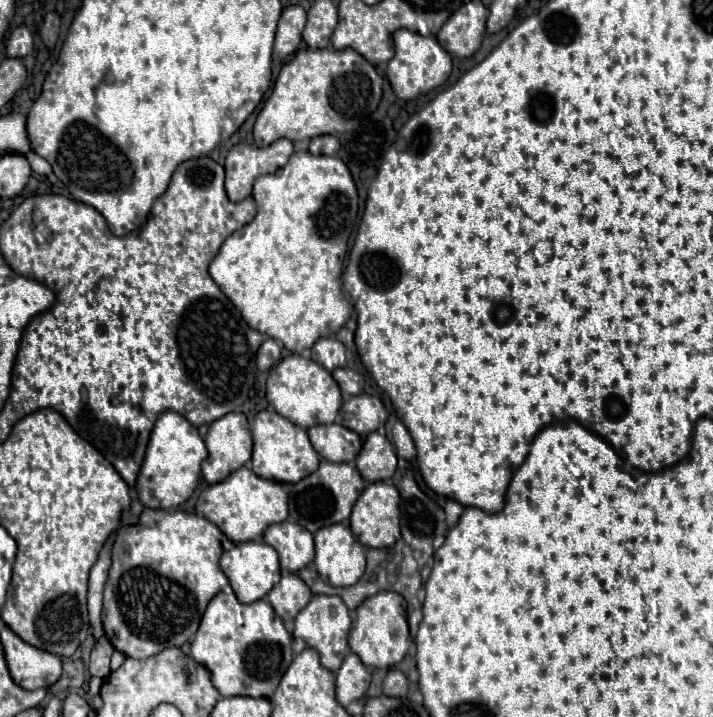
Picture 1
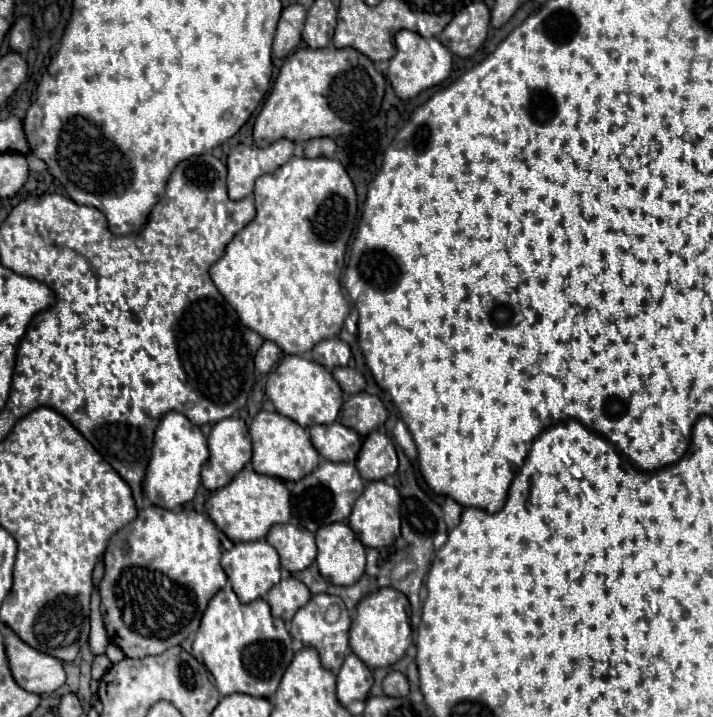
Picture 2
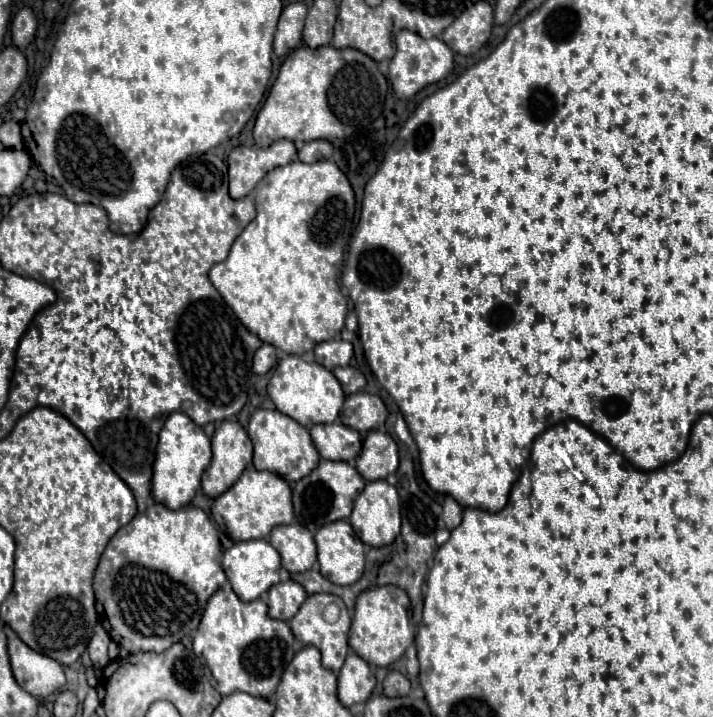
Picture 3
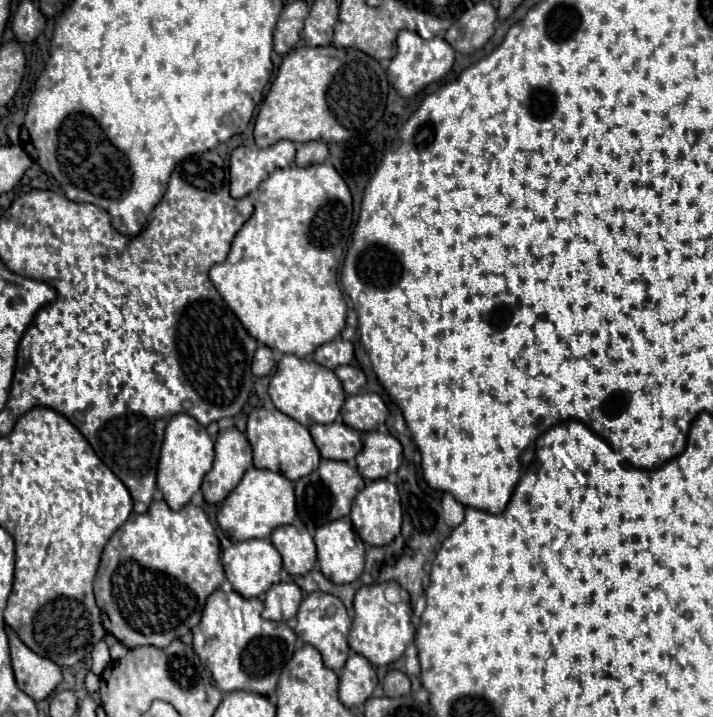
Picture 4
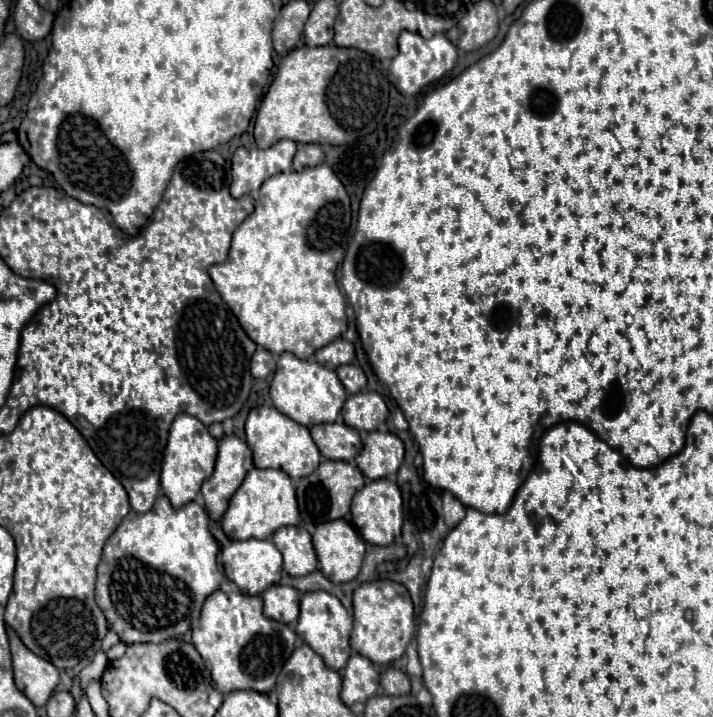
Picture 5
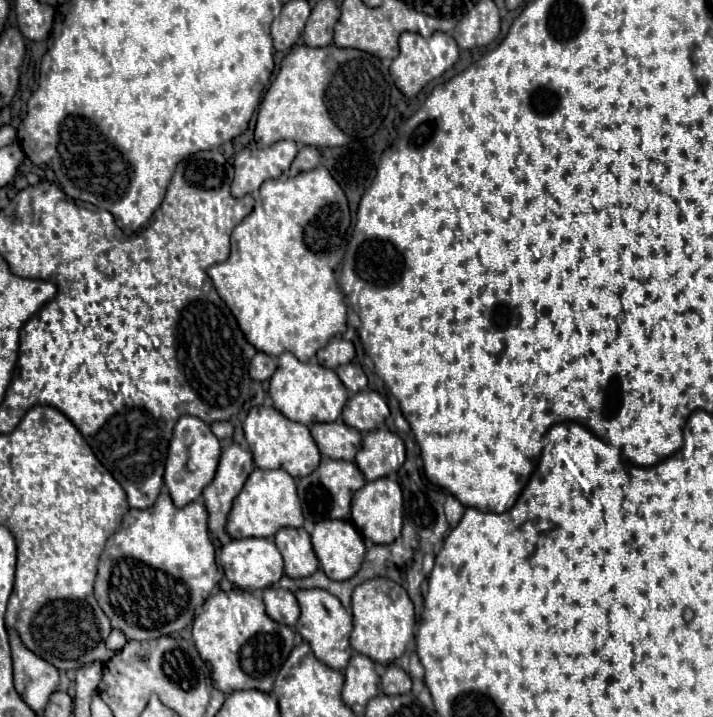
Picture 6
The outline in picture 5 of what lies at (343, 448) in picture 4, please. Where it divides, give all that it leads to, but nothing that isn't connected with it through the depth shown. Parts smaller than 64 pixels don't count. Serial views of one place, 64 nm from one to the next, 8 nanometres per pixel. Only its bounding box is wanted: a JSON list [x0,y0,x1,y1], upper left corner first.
[310,420,362,462]

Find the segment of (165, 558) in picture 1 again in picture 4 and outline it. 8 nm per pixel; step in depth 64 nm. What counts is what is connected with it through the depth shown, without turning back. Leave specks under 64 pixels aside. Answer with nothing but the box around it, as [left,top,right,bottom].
[94,498,224,648]

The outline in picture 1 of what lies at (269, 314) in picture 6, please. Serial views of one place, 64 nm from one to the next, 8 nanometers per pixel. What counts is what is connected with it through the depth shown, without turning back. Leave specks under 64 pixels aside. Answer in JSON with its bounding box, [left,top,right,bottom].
[210,152,358,354]

